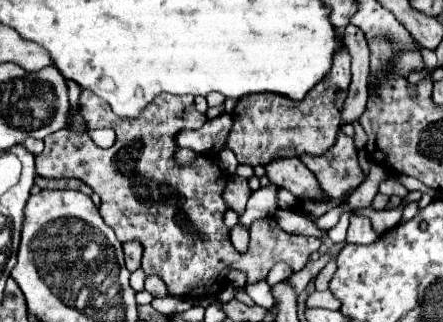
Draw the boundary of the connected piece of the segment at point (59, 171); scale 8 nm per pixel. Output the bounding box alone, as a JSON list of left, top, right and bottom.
[35,91,321,299]

